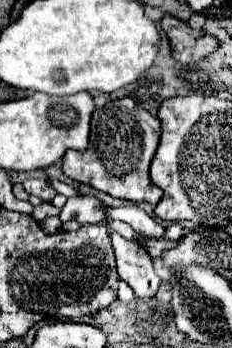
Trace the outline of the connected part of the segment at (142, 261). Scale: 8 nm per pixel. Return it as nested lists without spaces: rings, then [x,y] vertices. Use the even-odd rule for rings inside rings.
[[[117,232],[111,234],[117,272],[123,282],[127,282],[137,298],[153,298],[161,286],[161,278],[155,274],[153,262],[139,242],[129,242]]]

